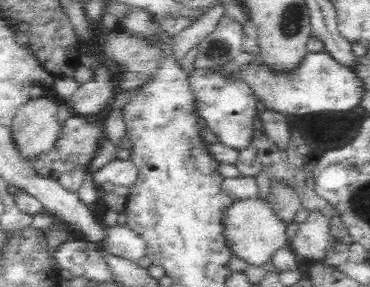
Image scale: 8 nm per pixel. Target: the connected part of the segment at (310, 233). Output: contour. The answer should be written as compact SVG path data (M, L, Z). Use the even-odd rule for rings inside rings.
M313 211L305 221L297 225L297 233L289 240L289 247L297 257L311 259L311 261L322 261L330 248L330 226L327 218L319 212Z

